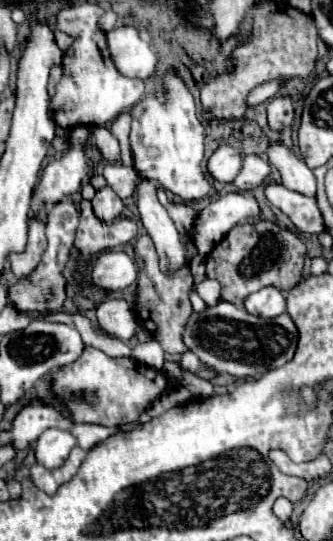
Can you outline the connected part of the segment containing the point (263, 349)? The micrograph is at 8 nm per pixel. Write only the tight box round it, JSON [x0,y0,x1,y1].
[184,299,298,379]

